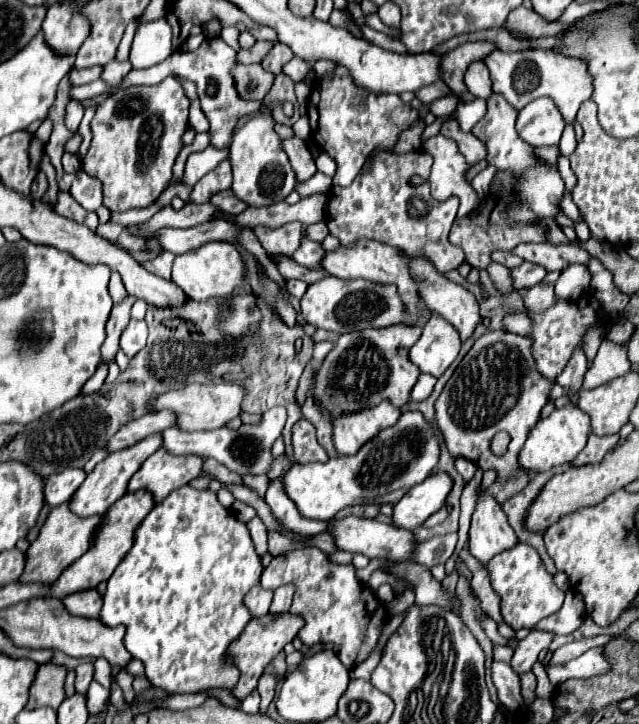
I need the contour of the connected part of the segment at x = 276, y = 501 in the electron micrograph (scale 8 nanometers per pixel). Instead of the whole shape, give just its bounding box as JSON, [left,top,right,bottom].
[265,475,327,535]

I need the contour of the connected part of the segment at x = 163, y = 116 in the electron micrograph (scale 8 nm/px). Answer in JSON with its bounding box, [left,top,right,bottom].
[83,77,189,211]

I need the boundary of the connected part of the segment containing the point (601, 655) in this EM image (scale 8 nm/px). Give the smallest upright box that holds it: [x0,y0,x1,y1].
[545,647,611,687]

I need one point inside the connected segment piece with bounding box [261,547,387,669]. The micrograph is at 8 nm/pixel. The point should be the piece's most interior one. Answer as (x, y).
(333, 604)

